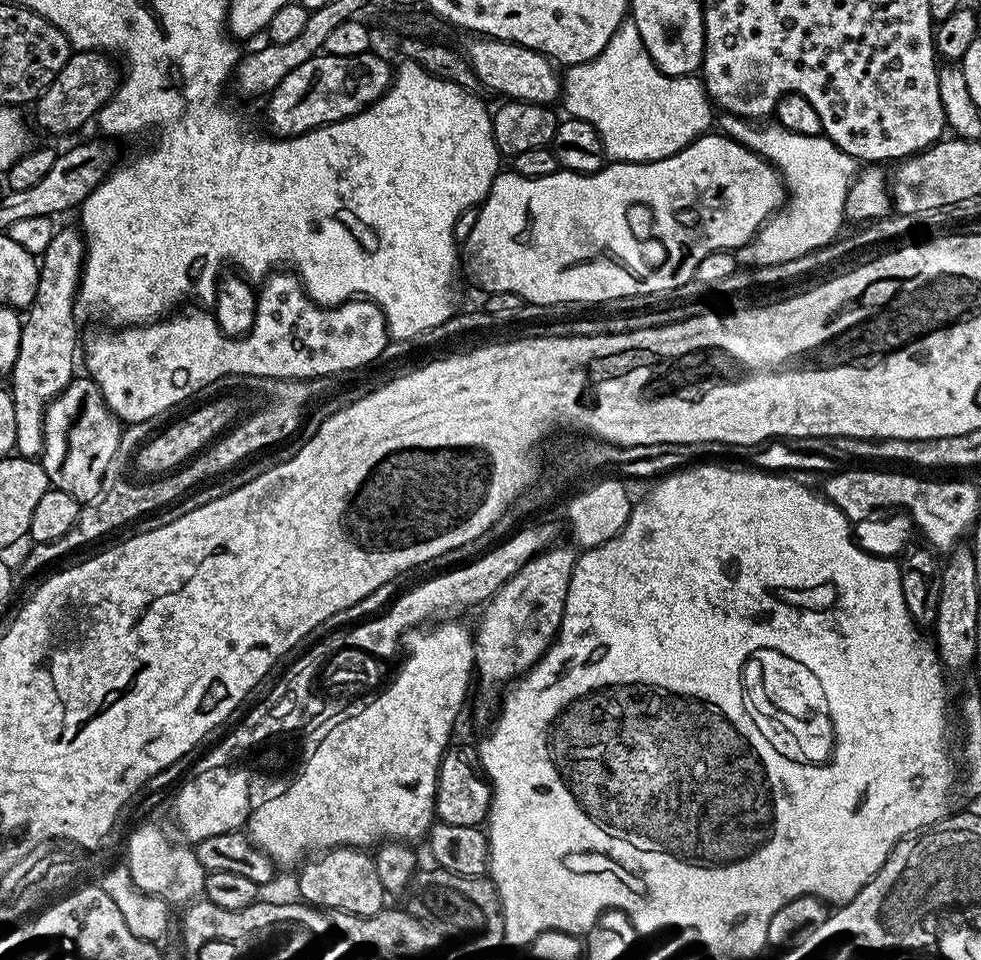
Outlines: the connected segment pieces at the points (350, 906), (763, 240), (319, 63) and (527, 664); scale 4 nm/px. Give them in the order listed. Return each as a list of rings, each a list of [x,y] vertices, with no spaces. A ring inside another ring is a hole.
[[[333,848],[309,859],[300,870],[301,898],[312,904],[321,904],[325,910],[378,914],[386,906],[384,887],[382,882],[378,882],[378,870],[374,870],[372,856],[367,851],[358,848]]]
[[[727,114],[721,117],[719,131],[763,156],[780,173],[786,193],[784,203],[765,220],[756,235],[735,249],[737,265],[761,268],[790,262],[790,258],[802,258],[802,254],[810,254],[810,250],[837,239],[840,227],[846,224],[844,203],[848,187],[856,177],[858,161],[823,134],[794,134],[794,130],[786,130],[775,122],[753,122]]]
[[[369,50],[353,56],[317,54],[295,67],[267,97],[271,131],[280,138],[301,136],[315,128],[357,116],[375,100],[381,100],[392,87],[394,68],[374,53]]]
[[[553,546],[526,562],[526,566],[522,566],[522,570],[518,570],[514,578],[507,580],[483,605],[480,625],[474,628],[474,672],[478,684],[480,680],[476,716],[480,720],[491,721],[495,717],[505,689],[525,676],[560,635],[566,594],[570,590],[570,578],[578,555],[577,549],[560,547]]]

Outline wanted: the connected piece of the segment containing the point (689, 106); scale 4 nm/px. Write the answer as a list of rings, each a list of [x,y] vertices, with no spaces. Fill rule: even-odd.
[[[625,22],[618,26],[614,38],[610,38],[610,42],[606,42],[602,54],[598,54],[594,59],[587,60],[581,64],[567,65],[566,71],[562,76],[562,105],[563,104],[565,110],[568,111],[565,113],[567,113],[571,119],[590,122],[590,126],[594,126],[594,130],[598,130],[598,134],[602,138],[604,155],[609,161],[623,162],[625,164],[647,164],[649,160],[661,160],[667,156],[672,156],[676,152],[681,152],[686,145],[693,144],[699,136],[705,135],[705,133],[711,129],[708,127],[712,124],[712,112],[714,113],[714,105],[703,83],[701,83],[695,75],[667,76],[666,73],[658,70],[658,66],[652,61],[650,54],[646,50],[646,46],[642,42],[642,34],[638,34],[638,26],[631,22]]]

